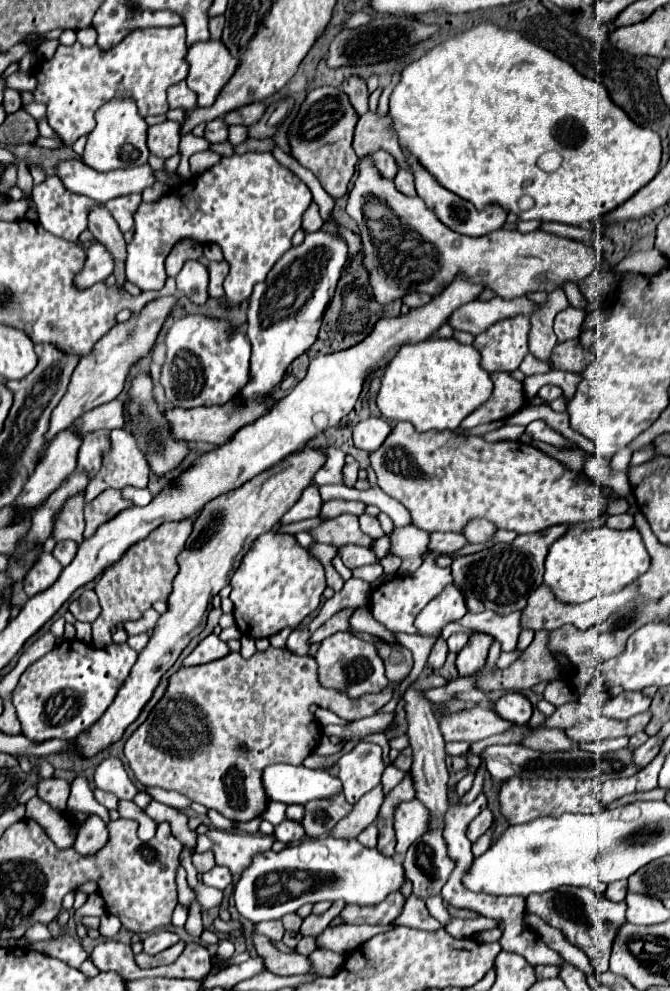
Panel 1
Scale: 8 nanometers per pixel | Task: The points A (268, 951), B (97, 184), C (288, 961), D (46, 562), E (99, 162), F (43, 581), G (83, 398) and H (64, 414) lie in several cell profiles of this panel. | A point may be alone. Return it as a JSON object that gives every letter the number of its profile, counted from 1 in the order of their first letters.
{"A":1,"B":2,"C":1,"D":3,"E":4,"F":3,"G":5,"H":5}

